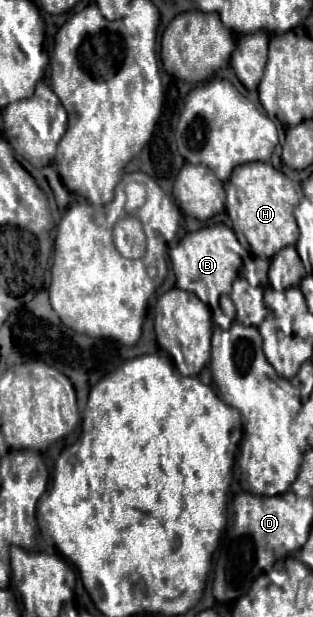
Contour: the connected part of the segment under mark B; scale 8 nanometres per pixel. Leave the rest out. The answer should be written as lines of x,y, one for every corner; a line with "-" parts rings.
223,224
204,226
199,231
187,233
171,251
171,265
177,277
177,287
189,293
195,293
203,303
217,307
217,299
221,293
231,293
231,285
239,275
243,258
247,250
239,243
235,233

